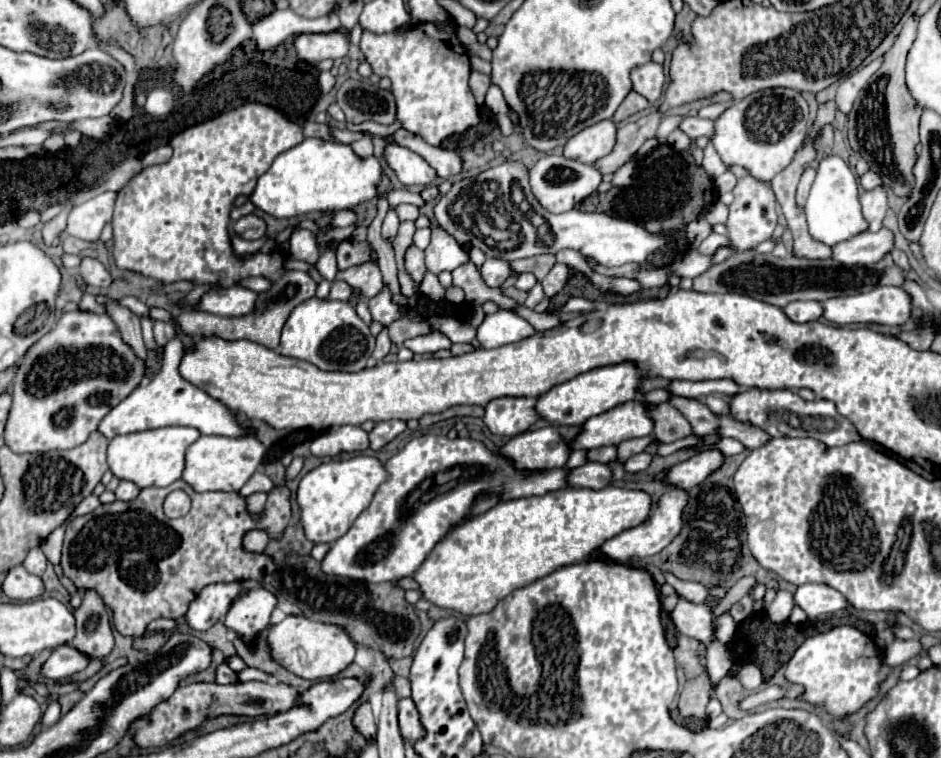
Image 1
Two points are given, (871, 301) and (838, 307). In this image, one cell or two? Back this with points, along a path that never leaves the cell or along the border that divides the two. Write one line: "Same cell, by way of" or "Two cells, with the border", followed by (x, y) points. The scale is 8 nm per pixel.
Same cell, by way of (859, 303), (849, 309)

